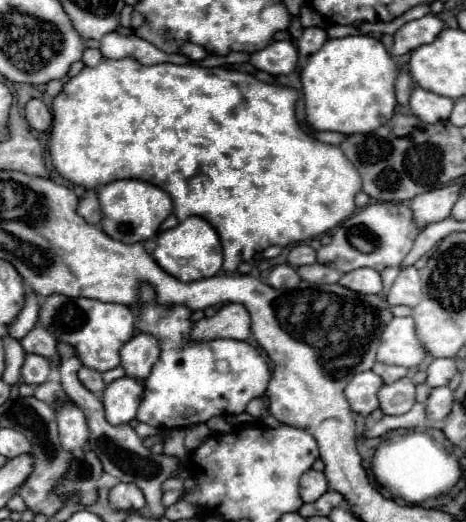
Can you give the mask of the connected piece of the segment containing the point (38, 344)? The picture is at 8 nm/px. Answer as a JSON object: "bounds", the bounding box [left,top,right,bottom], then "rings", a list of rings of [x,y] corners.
{"bounds":[20,323,58,363],"rings":[[[40,323],[36,325],[36,329],[32,329],[28,333],[28,337],[24,337],[24,341],[20,341],[26,353],[36,353],[42,355],[46,359],[50,359],[52,363],[58,363],[58,353],[56,353],[56,339],[52,337],[52,333],[48,333],[48,329],[44,329]]]}

